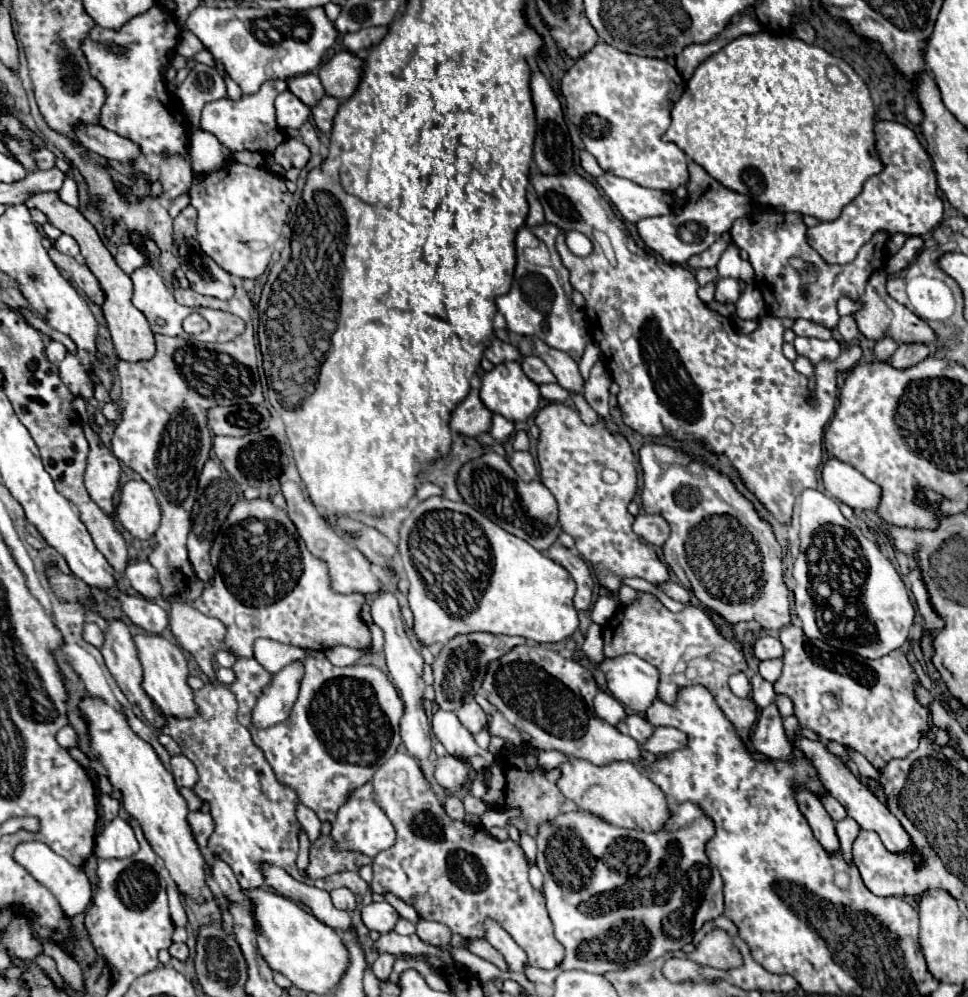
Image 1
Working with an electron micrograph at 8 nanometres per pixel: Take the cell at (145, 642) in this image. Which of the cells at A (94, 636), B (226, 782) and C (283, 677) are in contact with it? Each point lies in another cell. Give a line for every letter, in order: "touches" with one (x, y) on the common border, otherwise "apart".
A: apart
B: touches (188, 716)
C: apart

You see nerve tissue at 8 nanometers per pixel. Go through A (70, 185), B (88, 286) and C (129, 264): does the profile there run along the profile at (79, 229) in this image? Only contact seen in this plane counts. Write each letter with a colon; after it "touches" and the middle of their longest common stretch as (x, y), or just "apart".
A: touches (65, 202)
B: touches (95, 278)
C: touches (119, 266)

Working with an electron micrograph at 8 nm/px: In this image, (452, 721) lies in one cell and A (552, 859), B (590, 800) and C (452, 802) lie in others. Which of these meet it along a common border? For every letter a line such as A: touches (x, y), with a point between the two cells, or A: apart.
A: apart
B: apart
C: apart

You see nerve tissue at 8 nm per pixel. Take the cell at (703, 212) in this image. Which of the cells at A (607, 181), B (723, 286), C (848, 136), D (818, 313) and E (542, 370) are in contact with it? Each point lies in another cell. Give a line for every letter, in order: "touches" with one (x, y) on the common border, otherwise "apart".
A: touches (654, 215)
B: apart
C: touches (720, 182)
D: touches (740, 218)
E: apart

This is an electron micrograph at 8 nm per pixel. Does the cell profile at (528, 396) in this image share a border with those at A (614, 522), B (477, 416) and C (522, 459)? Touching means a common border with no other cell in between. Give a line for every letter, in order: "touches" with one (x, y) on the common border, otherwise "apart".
A: touches (537, 411)
B: touches (483, 402)
C: apart

